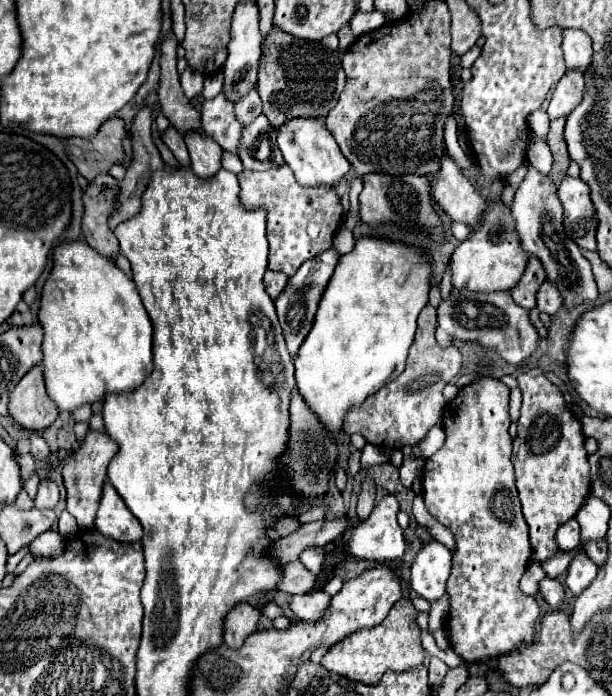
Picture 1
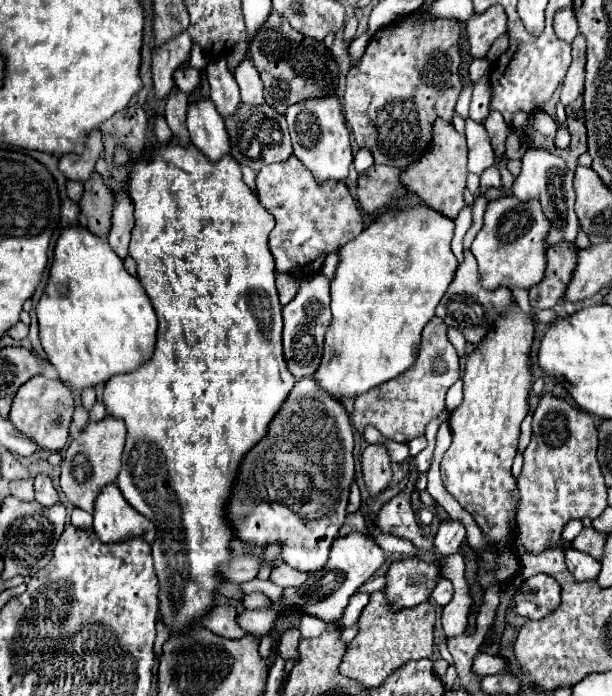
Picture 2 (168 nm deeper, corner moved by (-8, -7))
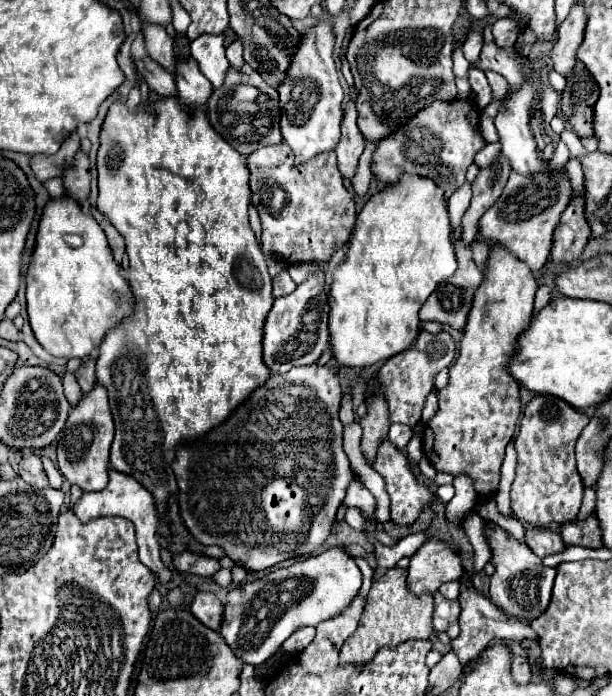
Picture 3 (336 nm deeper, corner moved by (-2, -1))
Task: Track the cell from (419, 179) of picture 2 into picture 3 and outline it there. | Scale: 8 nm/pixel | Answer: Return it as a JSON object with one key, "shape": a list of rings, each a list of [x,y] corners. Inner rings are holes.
{"shape":[[[471,100],[433,102],[423,108],[403,130],[391,134],[383,142],[377,142],[373,156],[373,174],[389,184],[397,184],[403,174],[415,174],[431,178],[445,192],[445,200],[455,190],[453,182],[463,182],[467,168],[473,164],[475,154],[485,148],[485,140],[479,130],[479,110]]]}

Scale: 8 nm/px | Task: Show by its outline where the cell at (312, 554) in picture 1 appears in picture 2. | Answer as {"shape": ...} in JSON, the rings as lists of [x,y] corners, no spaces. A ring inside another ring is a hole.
{"shape":[[[315,378],[297,380],[281,412],[271,420],[269,432],[261,444],[253,446],[241,460],[237,480],[233,482],[233,496],[229,496],[227,516],[233,524],[233,536],[245,544],[281,546],[281,562],[299,572],[317,572],[329,558],[329,548],[337,538],[339,528],[347,516],[349,488],[353,482],[353,430],[345,406],[327,394]]]}

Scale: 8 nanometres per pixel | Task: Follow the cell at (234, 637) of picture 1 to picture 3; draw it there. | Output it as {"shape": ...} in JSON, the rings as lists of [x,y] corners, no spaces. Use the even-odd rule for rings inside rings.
{"shape":[[[199,592],[193,598],[191,614],[195,618],[199,618],[207,628],[219,630],[221,622],[223,622],[223,604],[217,600],[215,594],[211,594],[211,592]]]}

